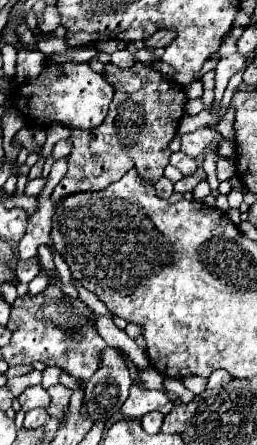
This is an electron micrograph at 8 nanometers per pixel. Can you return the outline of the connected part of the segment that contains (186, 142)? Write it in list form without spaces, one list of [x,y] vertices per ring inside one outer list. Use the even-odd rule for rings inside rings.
[[[204,126],[204,128],[198,128],[198,130],[190,132],[190,134],[184,134],[180,150],[186,152],[186,154],[190,154],[192,158],[196,158],[216,138],[216,134],[218,132],[214,128],[210,128],[210,126]]]

